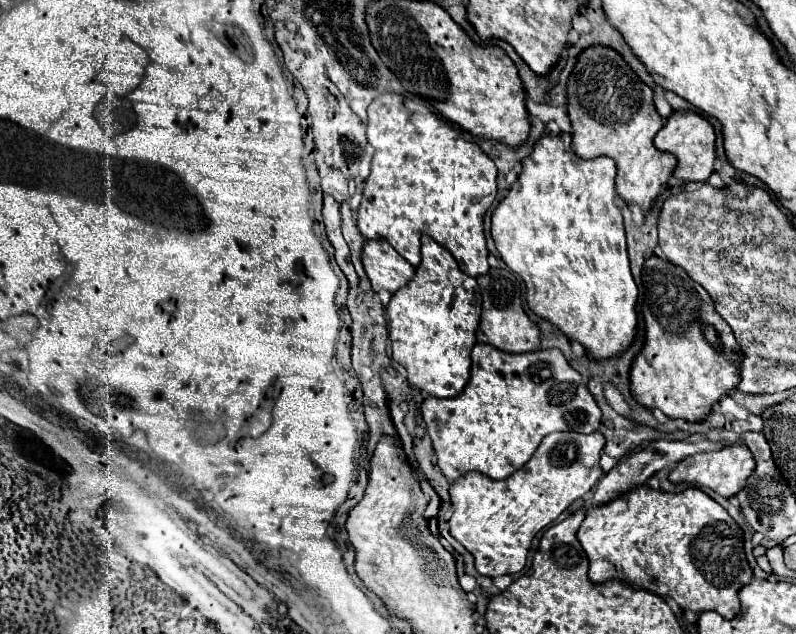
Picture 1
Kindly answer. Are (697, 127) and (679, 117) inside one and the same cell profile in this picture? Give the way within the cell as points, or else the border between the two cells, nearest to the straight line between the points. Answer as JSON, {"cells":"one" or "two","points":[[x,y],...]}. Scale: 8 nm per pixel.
{"cells":"one","points":[[693,120]]}

